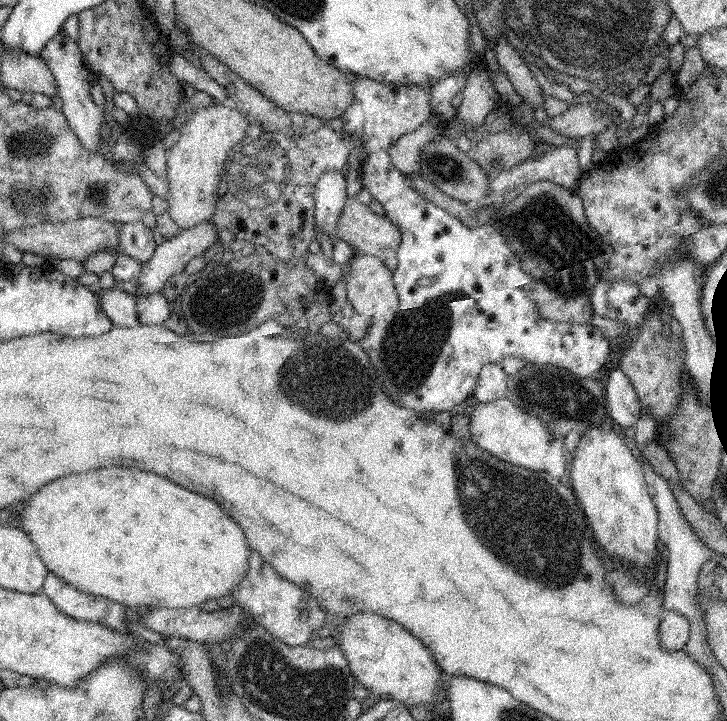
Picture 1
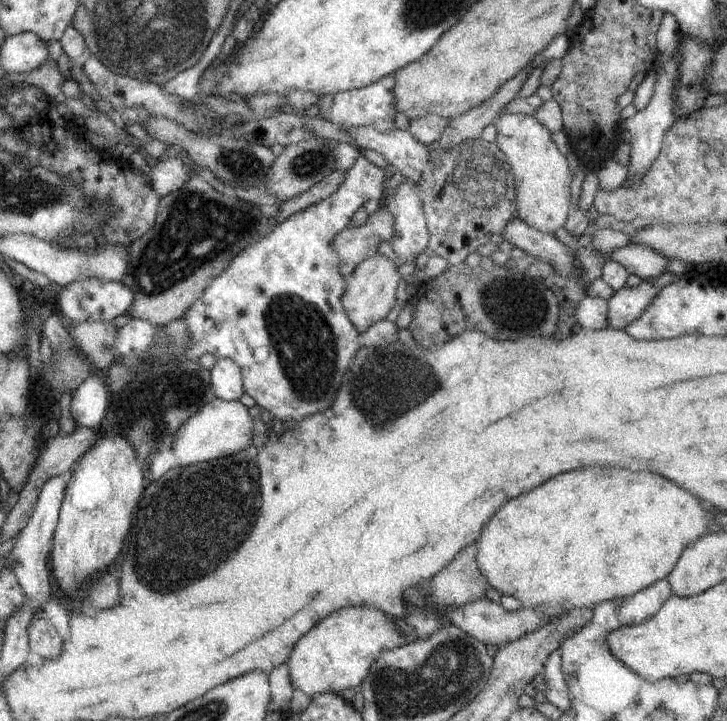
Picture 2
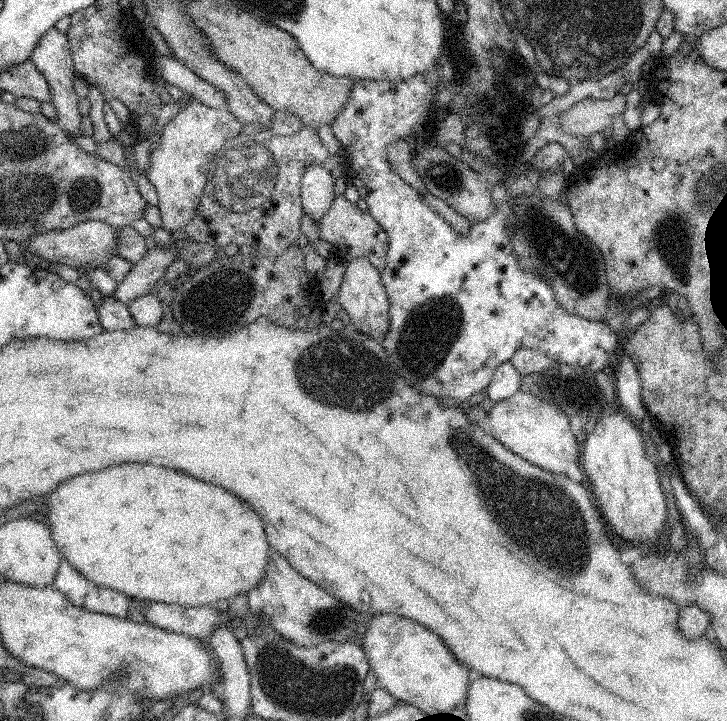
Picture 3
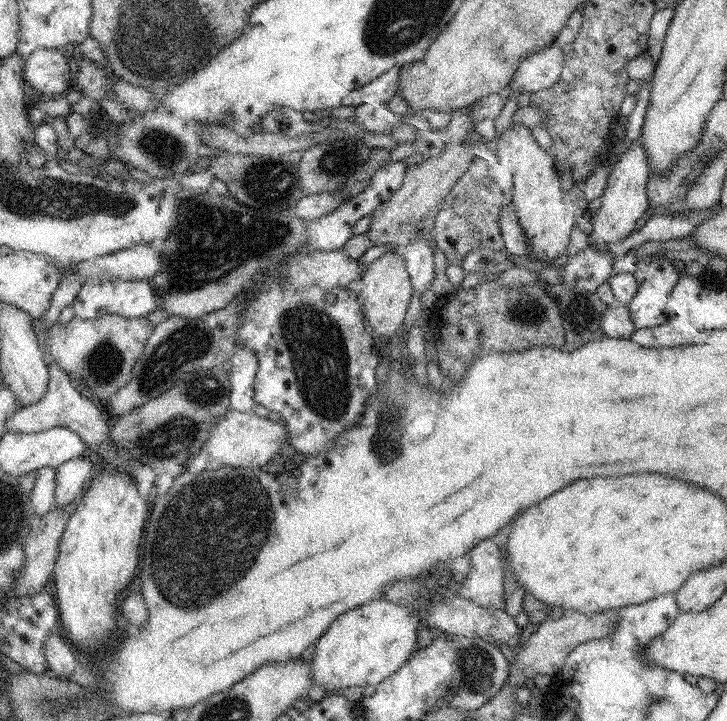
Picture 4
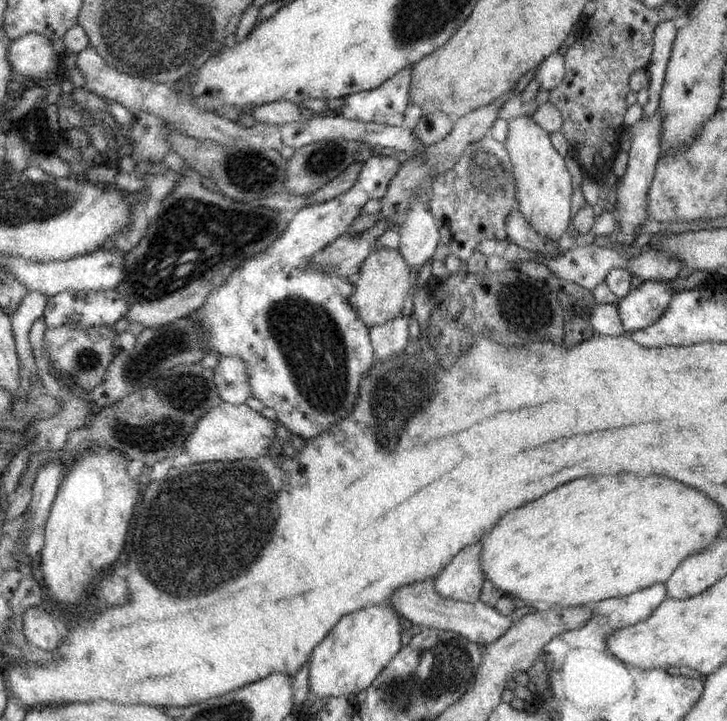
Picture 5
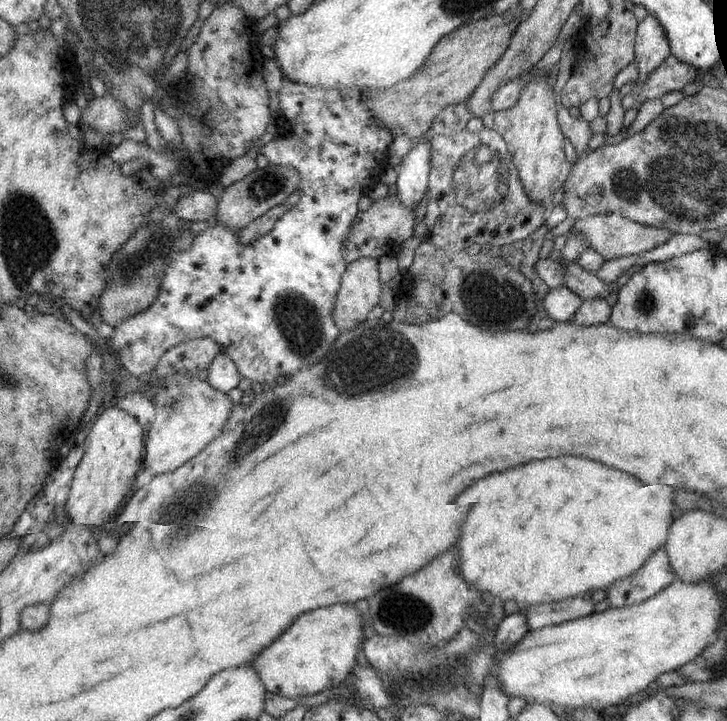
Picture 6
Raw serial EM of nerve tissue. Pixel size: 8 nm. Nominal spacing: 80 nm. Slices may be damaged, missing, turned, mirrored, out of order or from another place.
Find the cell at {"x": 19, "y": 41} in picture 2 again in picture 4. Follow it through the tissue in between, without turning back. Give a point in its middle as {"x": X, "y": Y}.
{"x": 45, "y": 70}

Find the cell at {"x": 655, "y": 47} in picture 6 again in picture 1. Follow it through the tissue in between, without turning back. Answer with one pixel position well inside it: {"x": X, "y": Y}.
{"x": 64, "y": 60}

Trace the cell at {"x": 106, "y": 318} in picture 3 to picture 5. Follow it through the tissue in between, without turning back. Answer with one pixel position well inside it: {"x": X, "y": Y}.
{"x": 644, "y": 306}

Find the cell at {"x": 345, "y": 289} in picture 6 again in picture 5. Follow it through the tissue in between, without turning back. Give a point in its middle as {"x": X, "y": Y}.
{"x": 384, "y": 280}

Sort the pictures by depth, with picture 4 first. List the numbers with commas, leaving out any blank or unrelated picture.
4, 5, 2, 1, 3, 6

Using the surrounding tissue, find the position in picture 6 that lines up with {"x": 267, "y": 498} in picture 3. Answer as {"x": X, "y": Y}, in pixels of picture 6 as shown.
{"x": 449, "y": 490}

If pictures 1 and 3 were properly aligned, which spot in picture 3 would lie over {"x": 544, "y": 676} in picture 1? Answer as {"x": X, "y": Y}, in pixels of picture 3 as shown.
{"x": 556, "y": 674}

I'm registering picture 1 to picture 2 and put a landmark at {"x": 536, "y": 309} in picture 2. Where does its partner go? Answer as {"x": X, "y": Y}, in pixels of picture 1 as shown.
{"x": 202, "y": 307}

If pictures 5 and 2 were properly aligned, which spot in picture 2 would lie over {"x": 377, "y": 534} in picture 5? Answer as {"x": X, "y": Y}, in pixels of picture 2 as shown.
{"x": 372, "y": 528}

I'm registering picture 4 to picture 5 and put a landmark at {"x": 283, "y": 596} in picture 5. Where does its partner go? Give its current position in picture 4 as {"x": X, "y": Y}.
{"x": 276, "y": 595}

